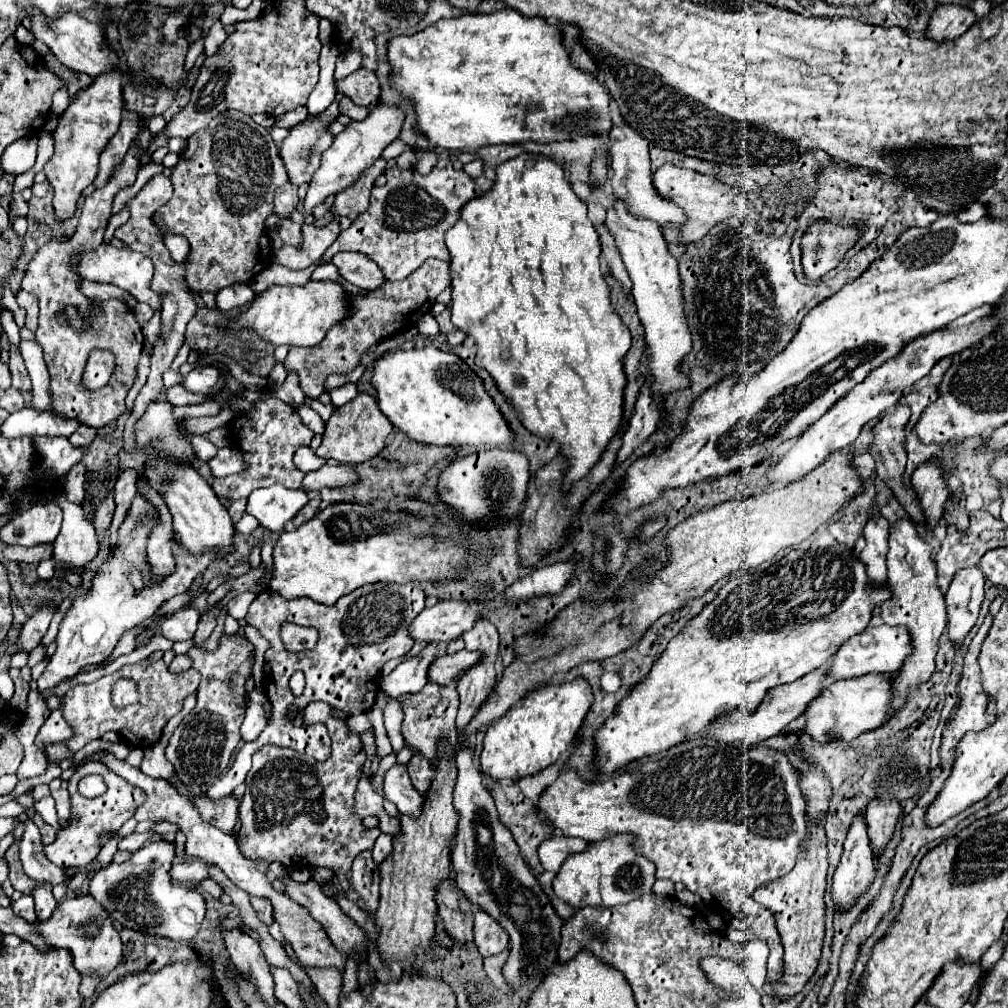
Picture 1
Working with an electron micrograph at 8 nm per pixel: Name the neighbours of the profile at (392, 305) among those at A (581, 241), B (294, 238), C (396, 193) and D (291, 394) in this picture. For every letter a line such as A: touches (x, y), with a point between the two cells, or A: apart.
A: touches (449, 274)
B: apart
C: touches (419, 266)
D: touches (298, 383)

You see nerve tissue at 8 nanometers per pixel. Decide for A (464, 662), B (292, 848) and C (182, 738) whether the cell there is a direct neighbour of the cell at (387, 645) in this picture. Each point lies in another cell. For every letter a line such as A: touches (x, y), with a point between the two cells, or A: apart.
A: apart
B: touches (330, 738)
C: touches (217, 779)

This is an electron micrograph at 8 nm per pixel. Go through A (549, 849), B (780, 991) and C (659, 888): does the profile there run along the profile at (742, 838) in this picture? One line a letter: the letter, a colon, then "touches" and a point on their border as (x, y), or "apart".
A: touches (572, 837)
B: touches (770, 910)
C: touches (665, 878)

